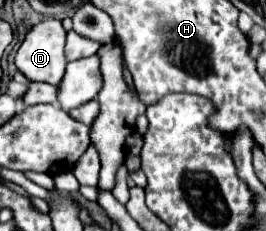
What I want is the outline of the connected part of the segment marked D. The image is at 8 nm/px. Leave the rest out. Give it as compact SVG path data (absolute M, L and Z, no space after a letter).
M42 20L28 32L18 49L17 69L30 81L60 84L66 68L64 38L60 20Z

